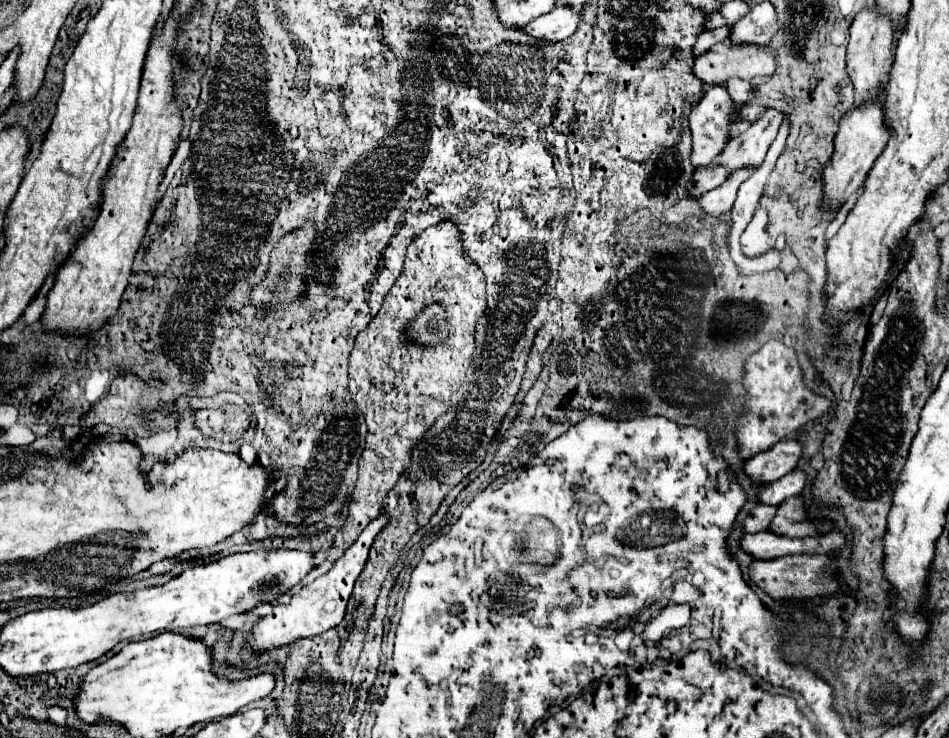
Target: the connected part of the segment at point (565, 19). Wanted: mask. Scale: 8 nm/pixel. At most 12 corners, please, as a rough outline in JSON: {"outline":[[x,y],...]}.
{"outline":[[559,4],[525,26],[537,40],[559,42],[583,22],[583,12]]}

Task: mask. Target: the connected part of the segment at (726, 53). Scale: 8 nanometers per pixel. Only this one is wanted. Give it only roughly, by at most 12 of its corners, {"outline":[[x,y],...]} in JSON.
{"outline":[[721,42],[697,56],[695,74],[715,86],[753,84],[777,72],[769,46]]}

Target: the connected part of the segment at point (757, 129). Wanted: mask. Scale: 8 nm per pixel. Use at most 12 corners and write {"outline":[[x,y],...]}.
{"outline":[[769,108],[713,160],[731,172],[759,166],[783,116]]}

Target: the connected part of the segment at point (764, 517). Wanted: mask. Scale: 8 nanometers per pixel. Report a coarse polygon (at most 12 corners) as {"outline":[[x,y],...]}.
{"outline":[[759,504],[745,520],[745,532],[769,530],[777,506]]}

